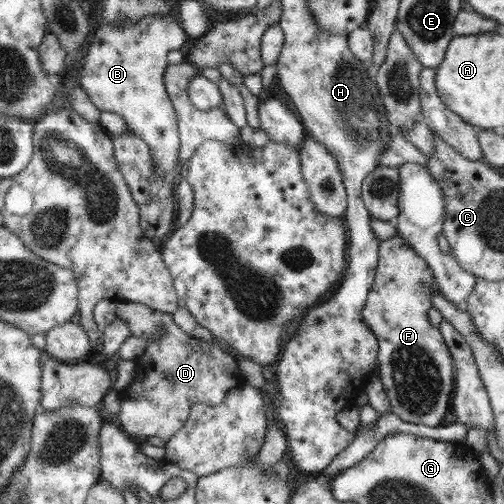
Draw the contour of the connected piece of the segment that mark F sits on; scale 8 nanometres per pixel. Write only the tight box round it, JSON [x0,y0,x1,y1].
[362,234,455,427]

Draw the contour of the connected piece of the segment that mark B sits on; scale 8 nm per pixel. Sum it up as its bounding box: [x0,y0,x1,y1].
[78,9,187,179]

